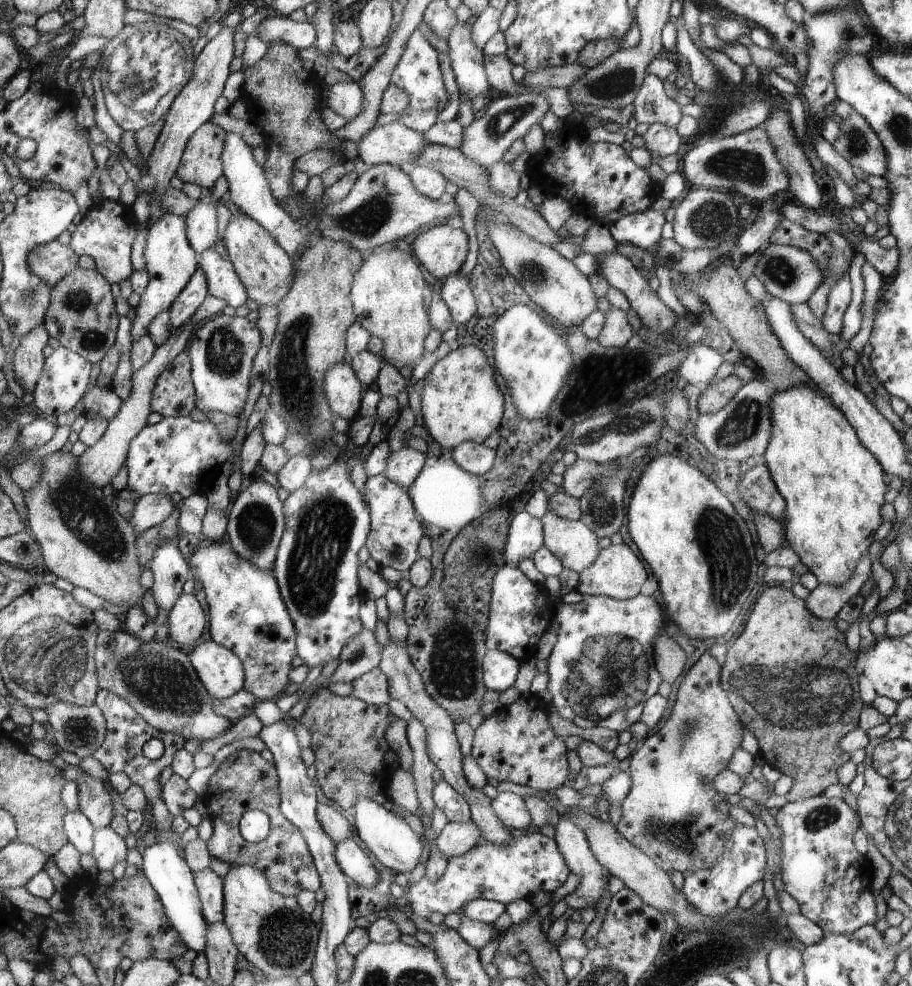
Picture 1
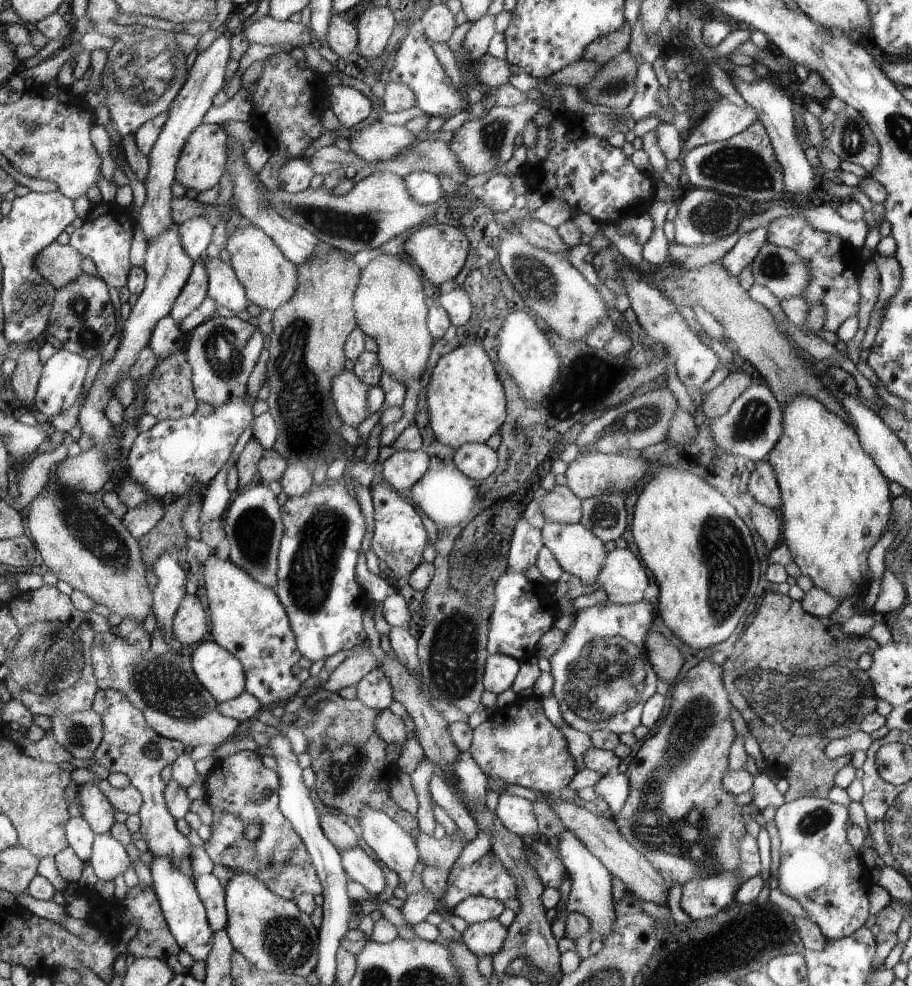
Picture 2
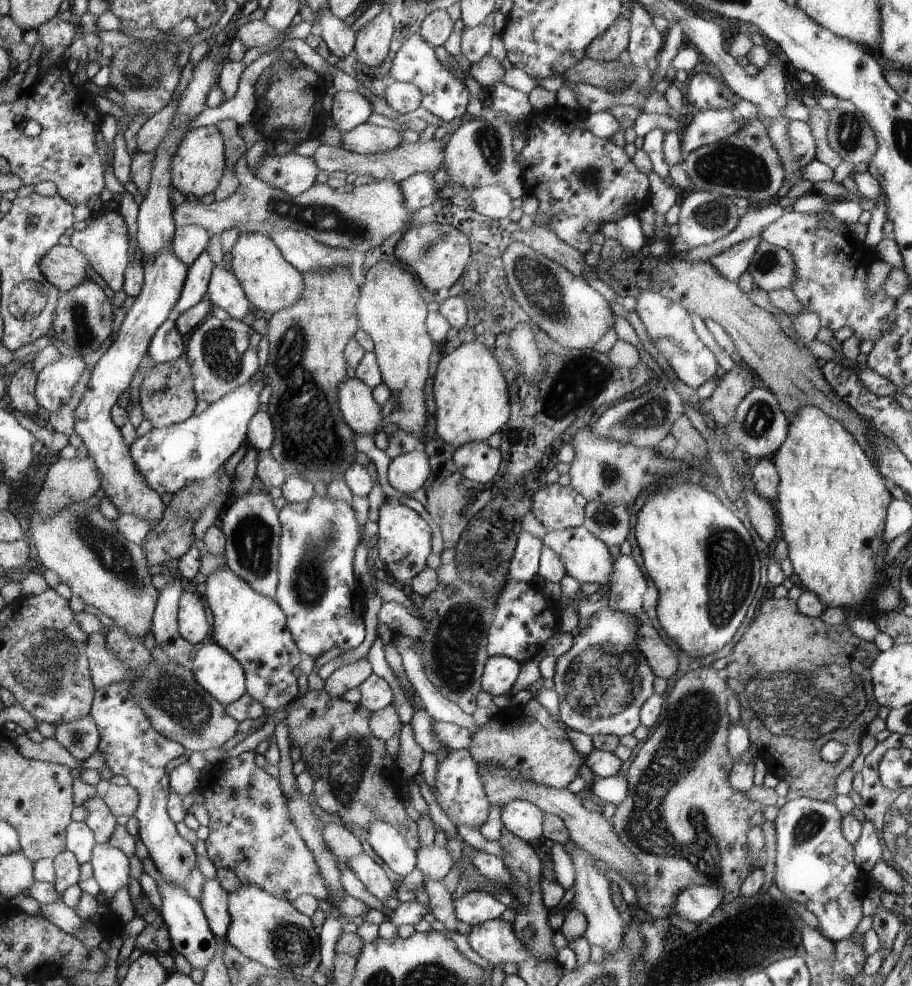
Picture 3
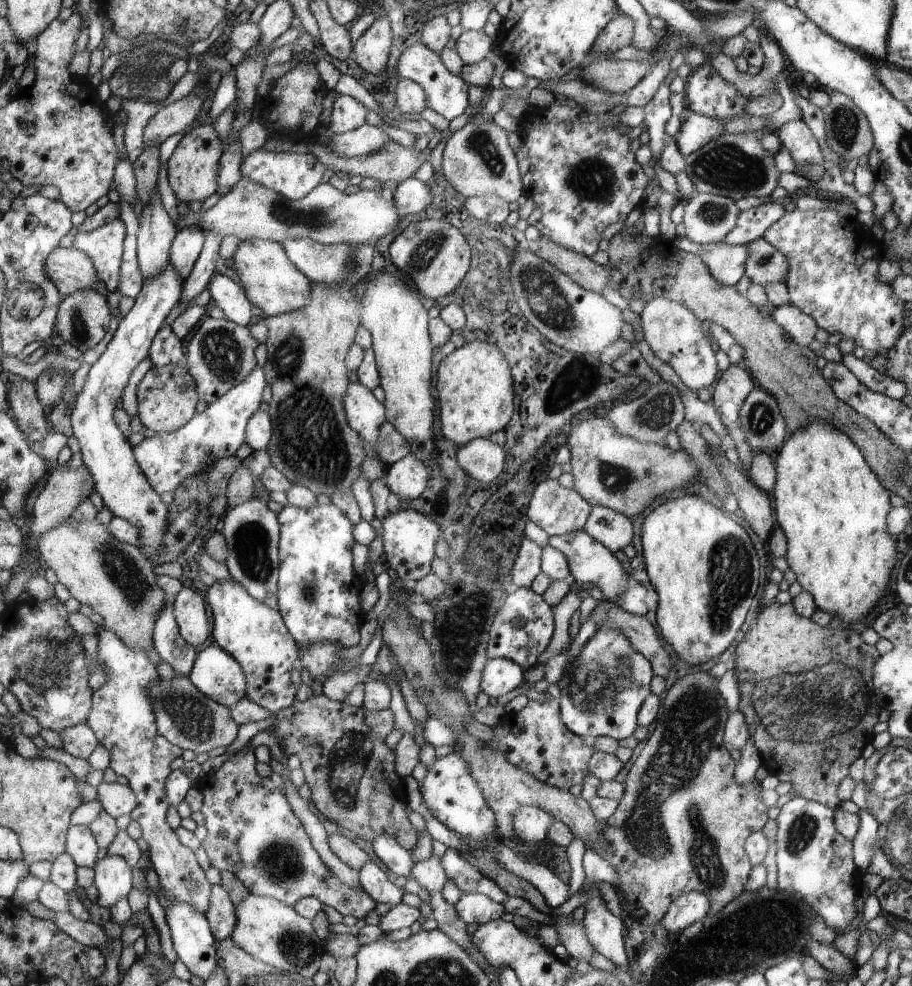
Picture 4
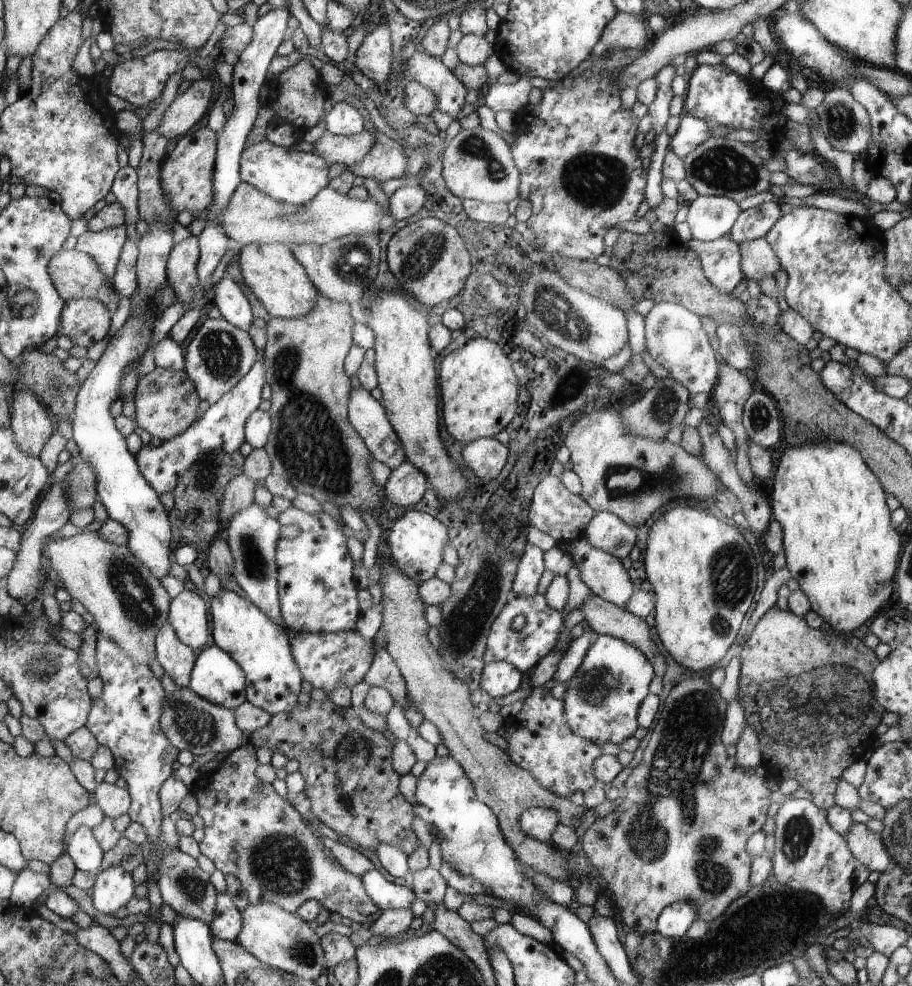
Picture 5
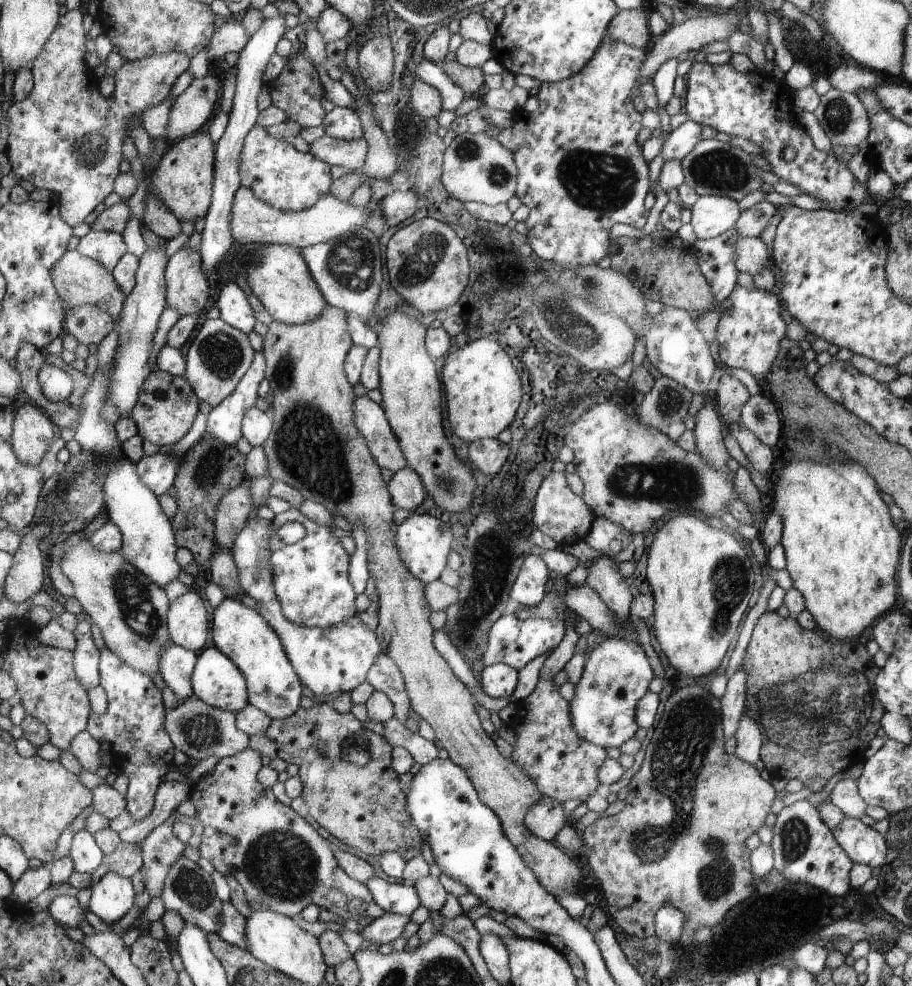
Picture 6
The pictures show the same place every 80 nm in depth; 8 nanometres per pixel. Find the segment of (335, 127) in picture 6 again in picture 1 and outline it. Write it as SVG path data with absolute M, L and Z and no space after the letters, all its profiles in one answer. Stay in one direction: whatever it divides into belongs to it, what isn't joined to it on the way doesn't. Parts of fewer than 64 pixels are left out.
M359 82L336 83L327 91L327 106L340 114L347 122L356 118L365 105L364 91Z

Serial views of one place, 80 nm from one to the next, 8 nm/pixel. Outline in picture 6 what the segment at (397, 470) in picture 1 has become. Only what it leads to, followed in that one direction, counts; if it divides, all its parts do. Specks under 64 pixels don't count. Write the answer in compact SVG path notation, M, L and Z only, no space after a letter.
M408 466L395 472L389 482L394 506L404 510L414 510L427 497L422 479Z

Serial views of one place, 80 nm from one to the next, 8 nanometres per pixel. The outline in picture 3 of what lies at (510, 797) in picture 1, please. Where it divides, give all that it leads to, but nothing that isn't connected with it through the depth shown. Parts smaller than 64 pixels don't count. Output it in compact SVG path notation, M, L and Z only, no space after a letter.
M516 799L503 806L501 821L512 834L529 843L543 835L545 814L535 804Z

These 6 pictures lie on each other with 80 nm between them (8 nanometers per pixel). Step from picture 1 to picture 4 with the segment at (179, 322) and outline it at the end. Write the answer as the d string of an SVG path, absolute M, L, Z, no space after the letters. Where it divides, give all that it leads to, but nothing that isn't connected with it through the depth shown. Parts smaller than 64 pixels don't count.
M202 230L202 232L205 241L189 278L183 282L184 290L180 303L187 303L196 298L209 285L217 272L216 260L219 258L218 251L222 237L212 231Z

